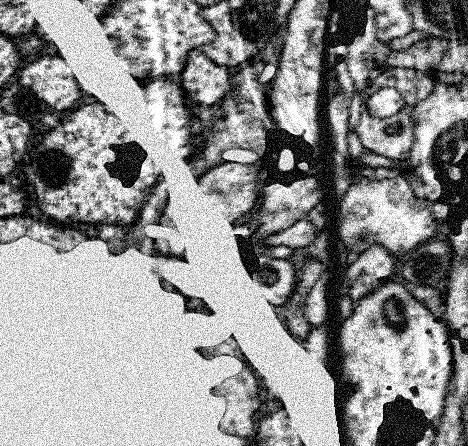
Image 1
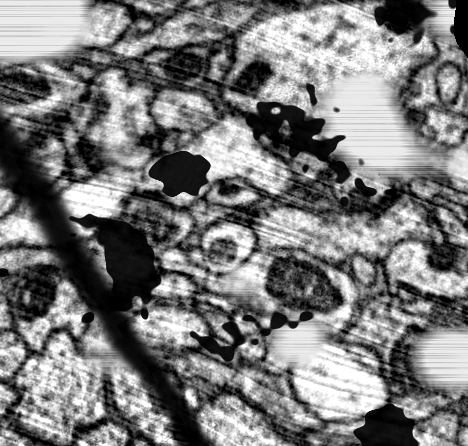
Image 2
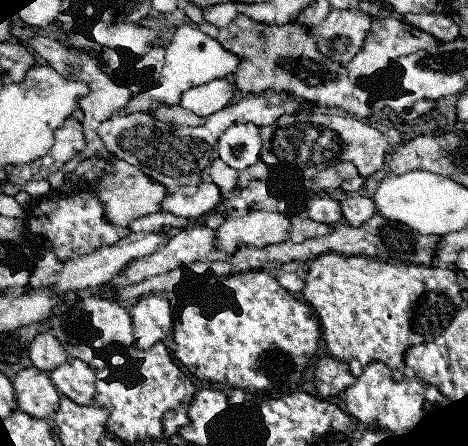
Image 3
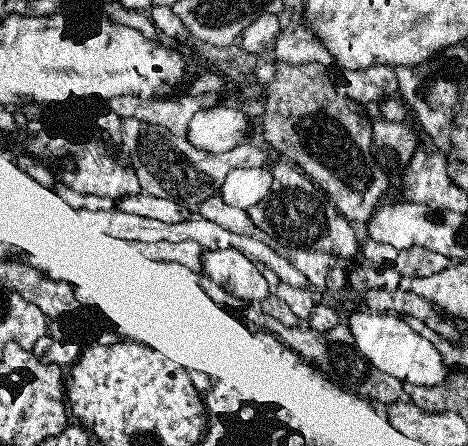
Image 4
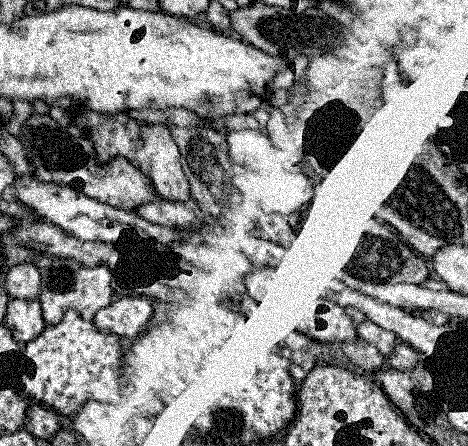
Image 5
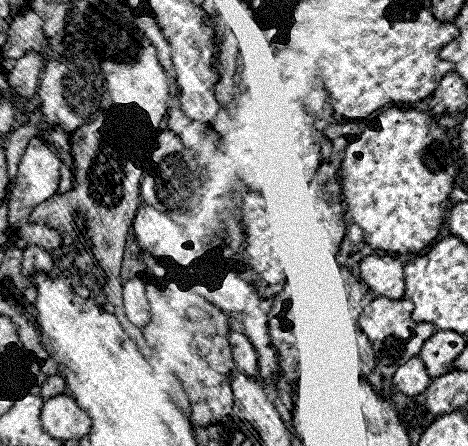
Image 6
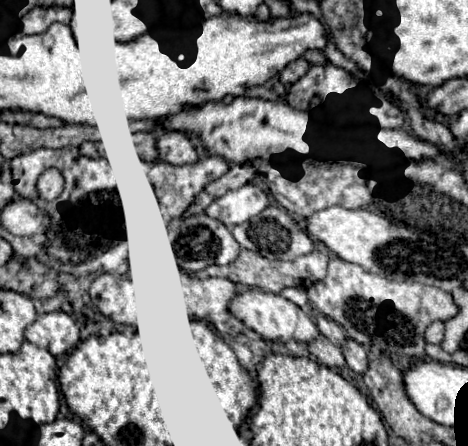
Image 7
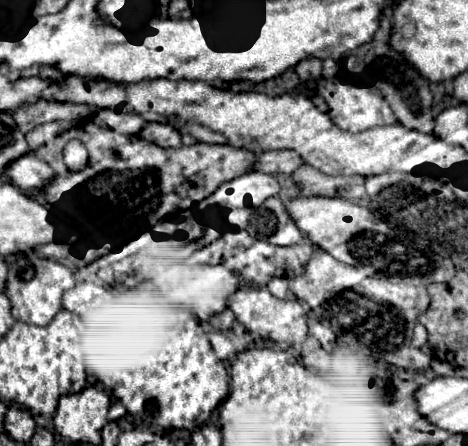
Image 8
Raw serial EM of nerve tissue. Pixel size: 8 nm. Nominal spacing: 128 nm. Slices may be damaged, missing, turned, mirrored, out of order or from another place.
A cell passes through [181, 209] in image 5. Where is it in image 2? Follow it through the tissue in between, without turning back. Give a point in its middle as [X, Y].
[174, 287]

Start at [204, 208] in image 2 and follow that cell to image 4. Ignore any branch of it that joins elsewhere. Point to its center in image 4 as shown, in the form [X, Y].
[174, 114]

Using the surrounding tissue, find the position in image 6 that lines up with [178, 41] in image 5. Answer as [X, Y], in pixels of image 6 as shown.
[97, 395]

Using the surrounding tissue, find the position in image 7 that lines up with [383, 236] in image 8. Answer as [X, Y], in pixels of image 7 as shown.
[388, 237]

